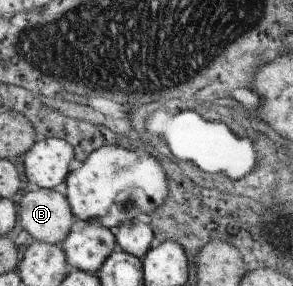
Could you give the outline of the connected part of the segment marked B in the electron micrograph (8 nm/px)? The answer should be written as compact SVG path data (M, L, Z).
M53 189L21 193L16 203L18 218L23 230L31 235L31 241L59 244L77 221L67 198Z

